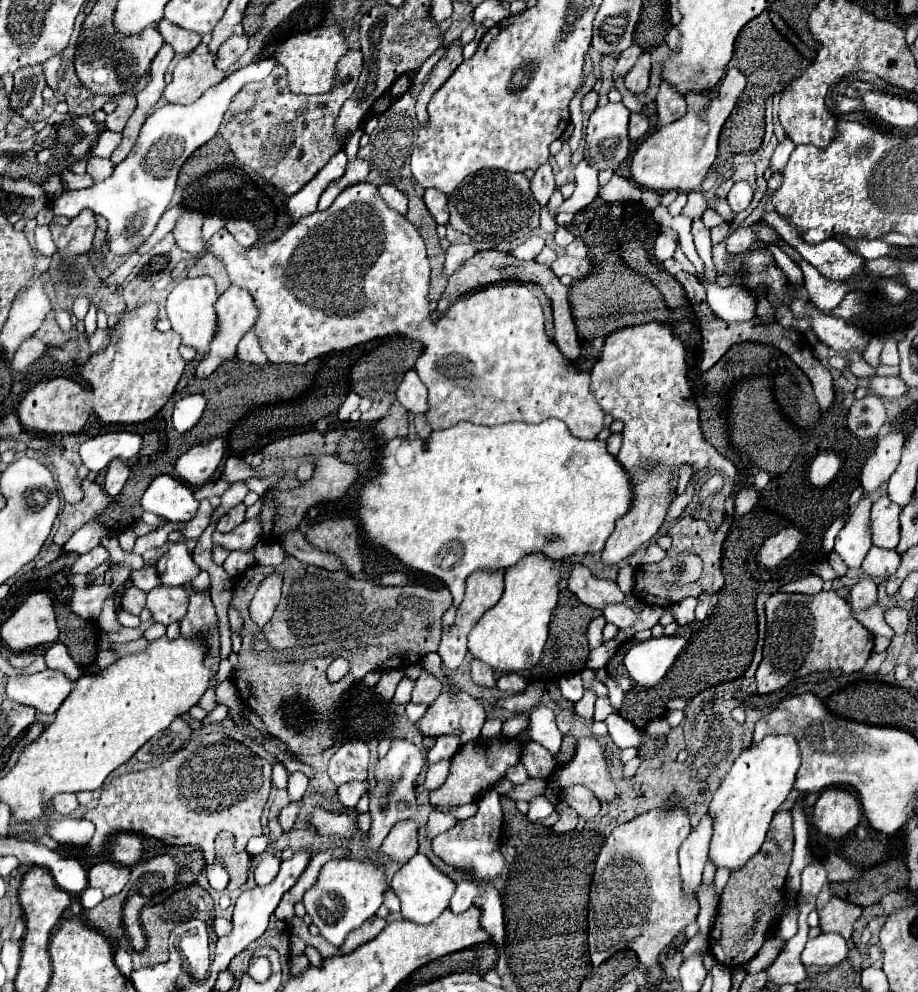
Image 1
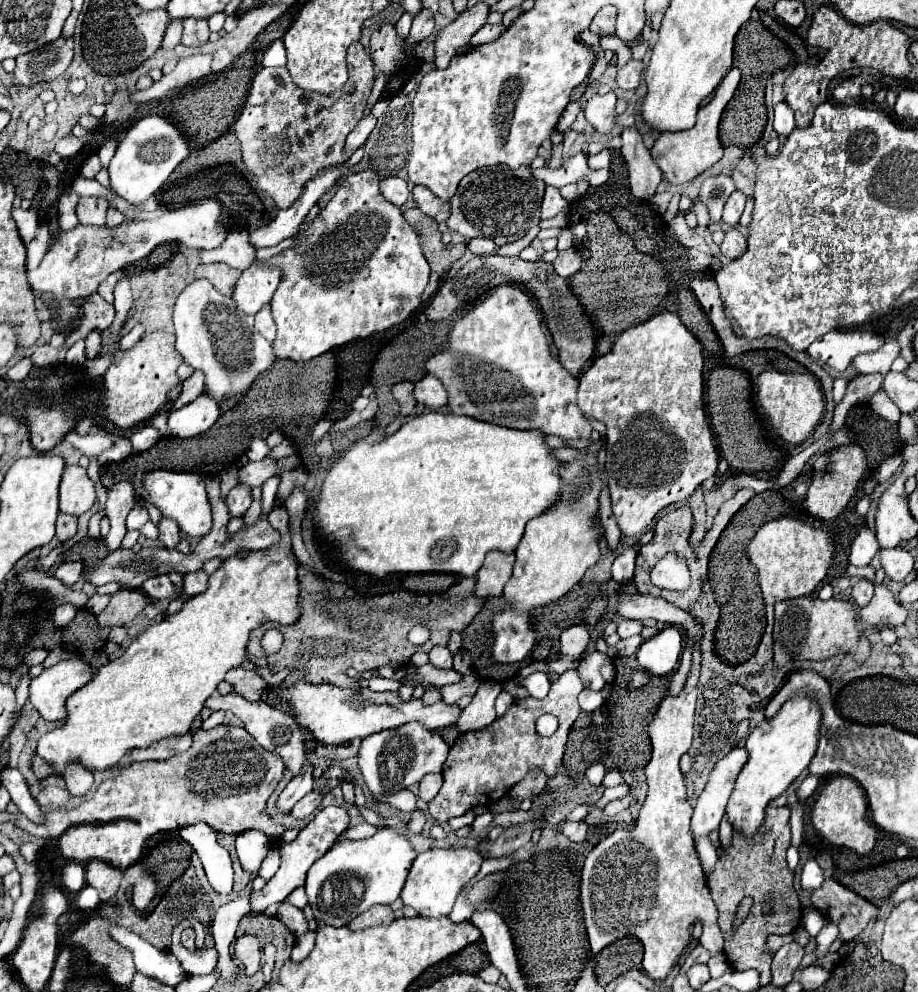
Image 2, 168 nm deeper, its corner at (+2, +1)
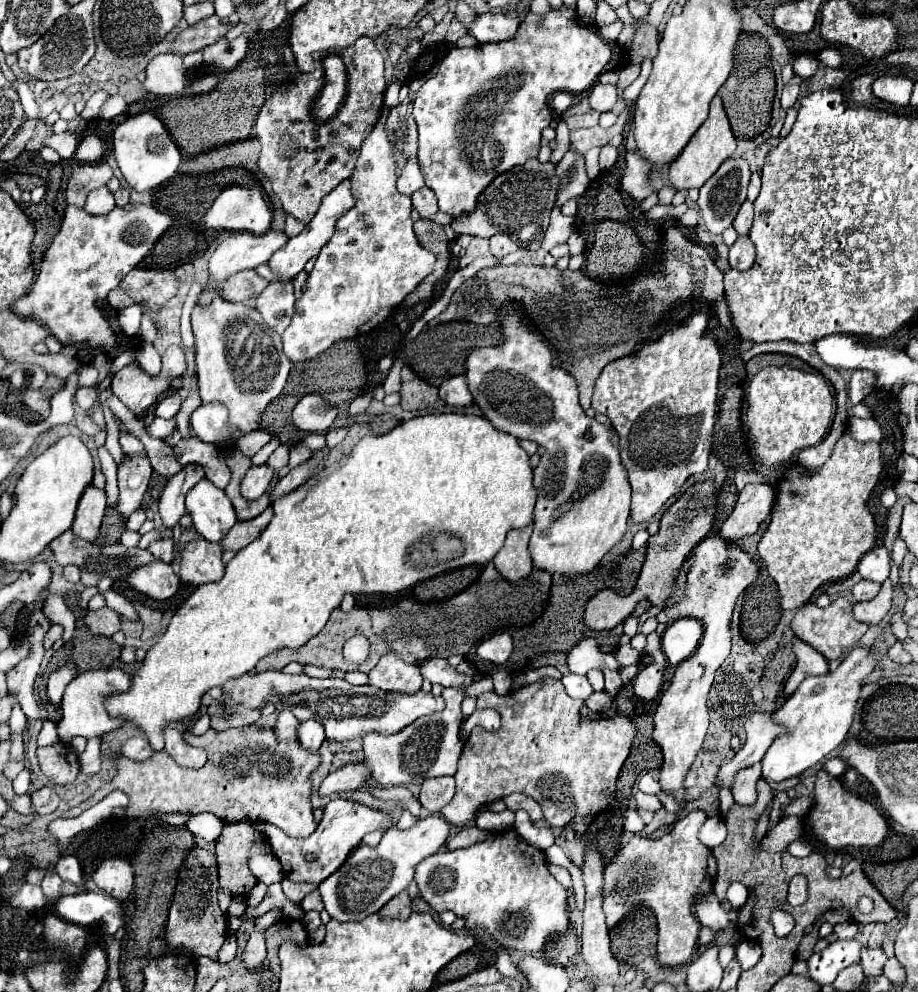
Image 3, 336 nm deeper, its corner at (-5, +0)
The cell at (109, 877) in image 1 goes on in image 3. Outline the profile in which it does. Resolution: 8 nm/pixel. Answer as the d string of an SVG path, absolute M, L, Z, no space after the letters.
M108 857L100 863L92 879L98 885L98 889L102 889L118 901L124 901L132 891L134 871L126 857Z

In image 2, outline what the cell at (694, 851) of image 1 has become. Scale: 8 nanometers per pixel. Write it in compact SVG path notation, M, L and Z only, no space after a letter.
M739 748L731 750L729 756L721 758L715 764L691 818L691 836L695 842L703 836L709 836L715 828L719 828L719 822L723 818L723 808L727 806L727 800L731 796L731 780L735 780L735 772L743 768L745 758L747 752Z

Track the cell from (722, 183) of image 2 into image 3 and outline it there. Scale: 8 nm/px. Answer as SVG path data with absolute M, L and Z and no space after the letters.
M728 159L720 165L720 169L700 187L700 197L698 197L698 211L712 235L720 235L724 229L728 229L740 209L740 205L746 201L746 187L750 181L750 165L746 159Z

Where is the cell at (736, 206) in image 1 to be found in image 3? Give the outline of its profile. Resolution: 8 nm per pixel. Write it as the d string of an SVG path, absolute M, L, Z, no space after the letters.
M746 201L746 203L740 207L740 211L738 211L736 219L734 219L734 229L736 229L738 235L746 235L746 233L750 231L750 227L752 227L752 217L754 217L754 207L752 207L750 201Z

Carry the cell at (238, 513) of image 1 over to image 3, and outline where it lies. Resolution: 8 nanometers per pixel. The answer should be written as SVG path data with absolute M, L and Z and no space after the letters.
M264 463L264 465L258 465L258 467L252 465L252 467L248 469L248 473L244 475L242 483L240 483L240 493L242 493L242 497L248 499L248 501L258 499L258 497L266 491L266 487L270 485L272 475L274 475L274 471L272 471L266 463Z

